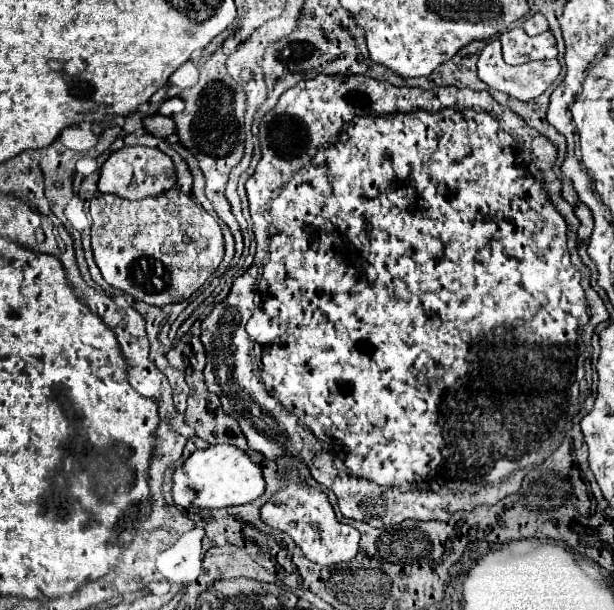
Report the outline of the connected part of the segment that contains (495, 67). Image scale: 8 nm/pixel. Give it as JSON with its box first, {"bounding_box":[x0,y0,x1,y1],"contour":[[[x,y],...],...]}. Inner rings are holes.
{"bounding_box":[478,39,560,101],"contour":[[[498,39],[494,41],[488,41],[486,47],[480,51],[478,55],[478,77],[492,89],[498,89],[502,93],[508,93],[510,97],[516,97],[520,101],[530,101],[530,99],[536,99],[538,95],[542,95],[550,85],[552,81],[558,77],[560,73],[560,65],[558,65],[558,59],[542,59],[542,61],[528,61],[528,63],[522,63],[522,65],[516,65],[516,67],[510,67],[502,61],[501,43]]]}

